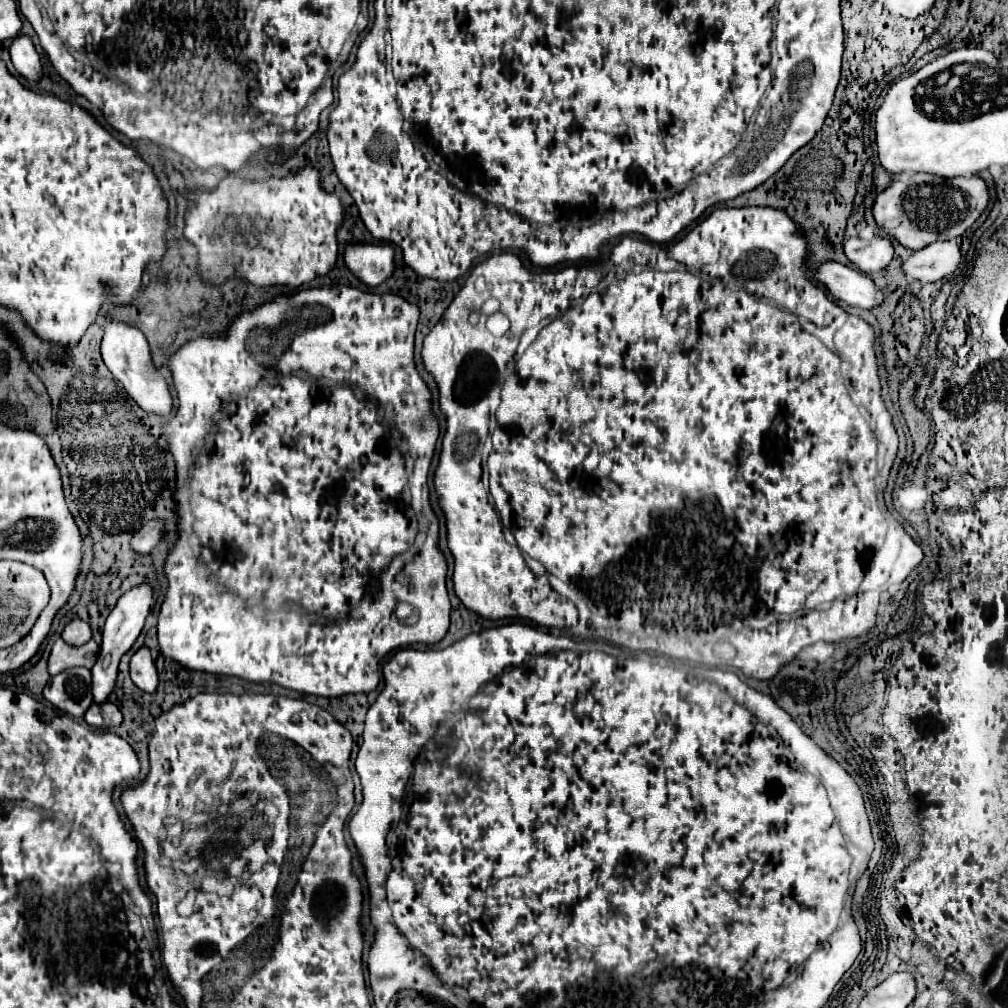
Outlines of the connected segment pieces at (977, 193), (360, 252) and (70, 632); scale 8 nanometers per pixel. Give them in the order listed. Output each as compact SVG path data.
M909 174L897 178L889 188L877 194L873 218L881 230L893 236L907 250L919 250L931 242L955 240L961 236L987 206L989 192L979 176L941 178L933 174Z
M347 244L343 260L365 286L377 286L393 272L393 248L387 244Z
M73 618L65 628L63 628L63 634L61 638L71 644L71 646L81 646L85 644L89 638L91 638L91 630L89 630L89 624L79 620L79 618Z

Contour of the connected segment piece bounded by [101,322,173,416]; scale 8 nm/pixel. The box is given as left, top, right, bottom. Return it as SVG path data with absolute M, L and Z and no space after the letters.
M109 322L105 326L105 336L103 336L103 342L101 342L101 354L103 354L103 362L107 364L111 374L125 386L129 396L143 410L155 412L155 414L161 414L161 416L171 412L173 402L171 402L171 394L167 390L167 382L155 370L153 360L151 360L151 352L149 352L149 344L137 328L131 328L131 326L121 324L121 322Z

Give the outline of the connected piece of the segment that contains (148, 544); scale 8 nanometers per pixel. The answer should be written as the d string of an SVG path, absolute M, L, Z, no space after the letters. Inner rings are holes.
M151 520L141 530L137 530L133 534L131 548L135 552L139 552L139 554L149 554L157 546L157 542L161 540L161 536L163 536L163 522Z

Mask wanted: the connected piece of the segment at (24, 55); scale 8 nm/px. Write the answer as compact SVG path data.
M21 34L11 42L11 62L21 76L27 80L37 80L41 76L41 58L29 36Z

